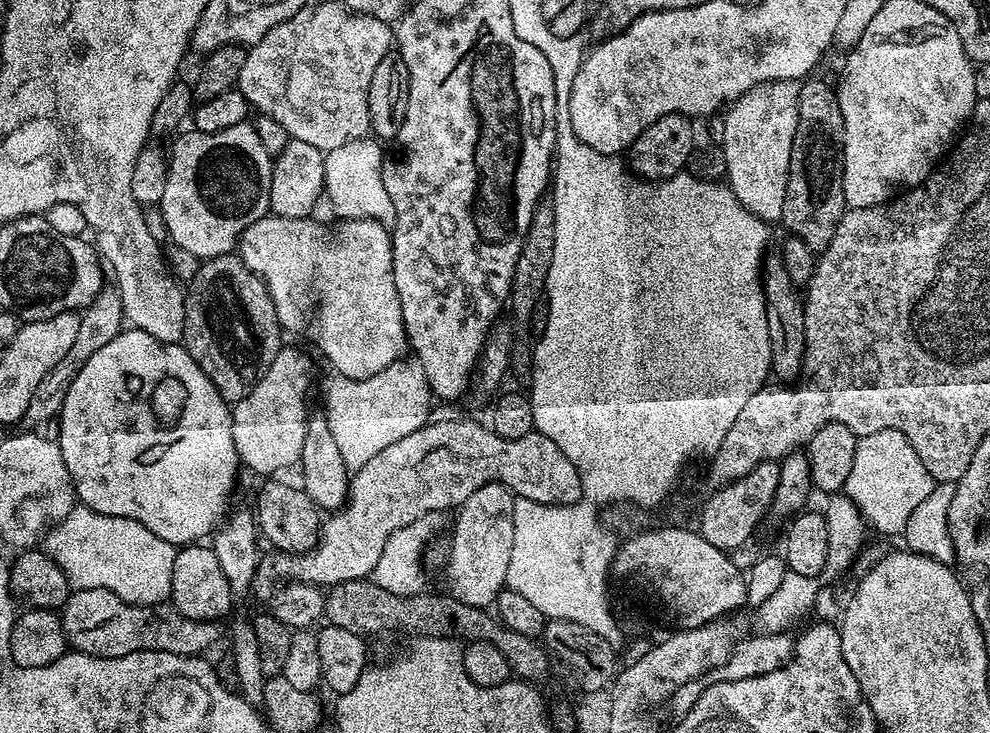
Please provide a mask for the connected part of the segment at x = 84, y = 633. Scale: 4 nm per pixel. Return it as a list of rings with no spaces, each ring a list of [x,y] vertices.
[[[101,588],[75,589],[64,603],[62,619],[67,643],[75,651],[98,658],[122,658],[122,654],[142,650],[200,656],[220,636],[215,623],[186,618],[171,602],[151,606],[131,604]]]

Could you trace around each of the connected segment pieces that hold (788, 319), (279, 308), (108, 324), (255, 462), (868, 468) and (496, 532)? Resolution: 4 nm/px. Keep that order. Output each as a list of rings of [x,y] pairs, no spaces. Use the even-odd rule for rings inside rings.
[[[768,254],[762,265],[764,297],[766,298],[766,326],[770,329],[770,350],[772,351],[771,375],[777,381],[792,382],[800,375],[806,350],[806,322],[804,321],[804,301],[801,289],[790,282],[784,263],[779,254]]]
[[[271,214],[263,216],[240,235],[238,255],[240,261],[266,286],[281,329],[285,333],[302,331],[308,324],[308,312],[312,312],[312,336],[321,354],[336,367],[339,375],[361,380],[395,364],[409,351],[410,345],[404,332],[398,290],[394,286],[389,229],[377,220],[341,220],[331,236],[312,218],[299,220]]]
[[[105,286],[96,295],[95,301],[88,308],[83,309],[80,317],[78,335],[74,338],[69,353],[42,378],[41,382],[38,382],[38,390],[34,390],[34,398],[30,398],[30,406],[26,406],[26,414],[22,421],[25,429],[39,429],[41,427],[39,424],[46,423],[51,416],[52,419],[59,417],[70,384],[78,376],[82,366],[90,360],[91,355],[96,354],[102,346],[106,346],[107,342],[112,341],[123,329],[125,319],[120,293],[115,287]]]
[[[284,346],[250,394],[233,405],[235,449],[246,468],[265,476],[274,476],[290,467],[293,469],[299,463],[308,429],[310,408],[306,406],[306,393],[311,384],[311,362],[298,349]]]
[[[878,430],[878,434],[866,434],[856,441],[854,467],[850,478],[846,478],[842,492],[858,506],[864,516],[864,523],[876,532],[899,537],[910,514],[927,497],[934,481],[930,470],[922,466],[922,458],[914,451],[914,446],[898,430]]]
[[[505,484],[478,486],[455,513],[452,549],[448,552],[448,584],[452,588],[448,588],[456,600],[482,609],[495,605],[496,596],[505,587],[510,552],[514,550],[513,499]]]

